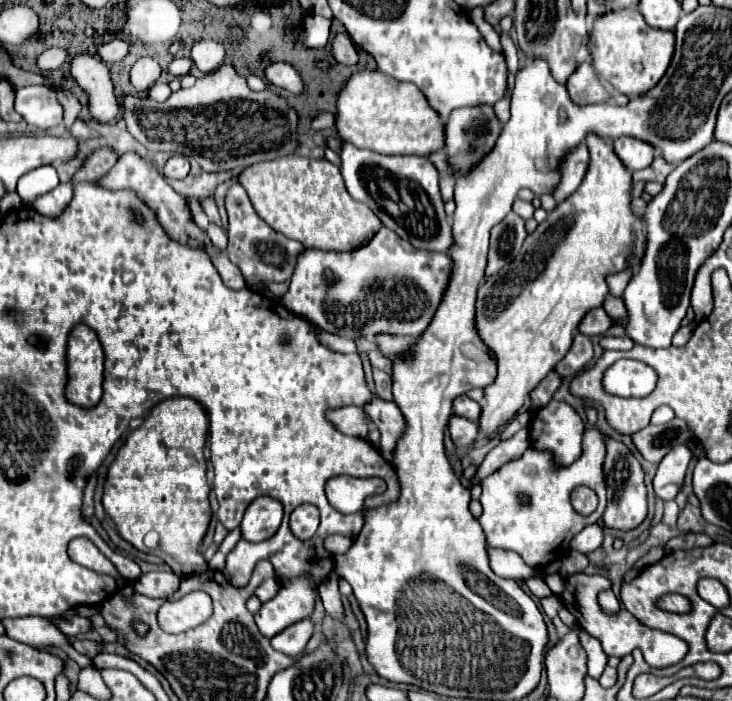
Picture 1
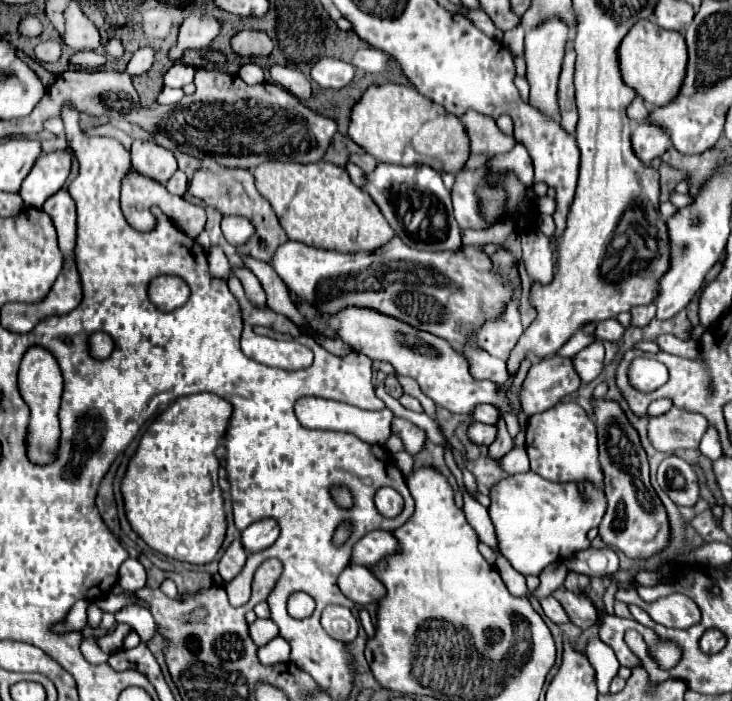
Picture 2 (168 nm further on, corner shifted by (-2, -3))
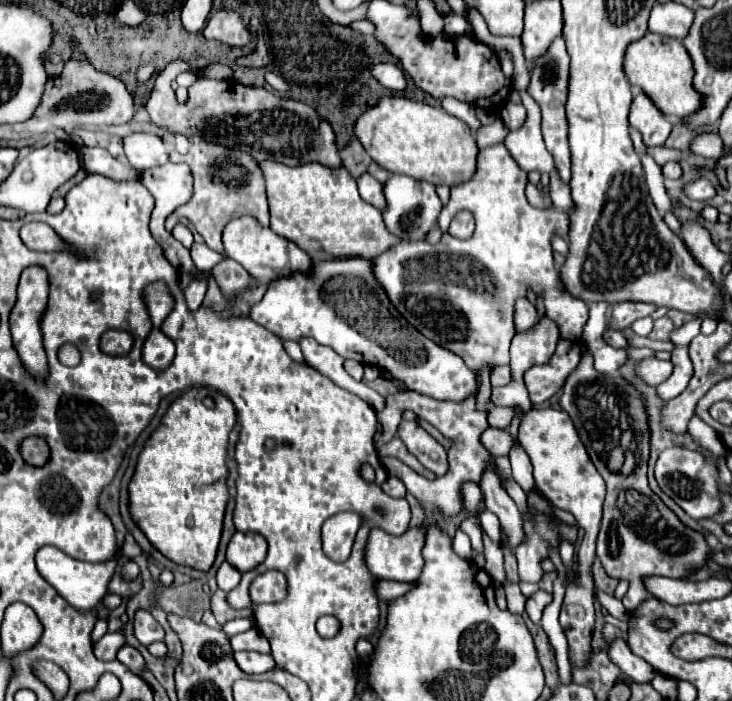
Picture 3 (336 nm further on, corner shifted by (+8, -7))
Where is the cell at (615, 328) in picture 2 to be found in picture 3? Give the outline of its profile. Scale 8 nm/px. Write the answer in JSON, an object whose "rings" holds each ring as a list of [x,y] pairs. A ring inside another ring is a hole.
{"rings":[[[606,330],[604,340],[614,348],[626,348],[628,346],[628,342],[626,342],[626,338],[624,338],[624,334],[620,330]]]}

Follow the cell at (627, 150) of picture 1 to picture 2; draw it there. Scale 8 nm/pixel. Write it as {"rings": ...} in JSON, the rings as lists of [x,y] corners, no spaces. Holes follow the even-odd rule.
{"rings":[[[652,122],[634,126],[632,146],[634,152],[638,152],[638,158],[642,158],[646,164],[650,164],[654,158],[660,158],[670,148],[670,144],[670,134],[662,130],[662,126],[656,126]]]}

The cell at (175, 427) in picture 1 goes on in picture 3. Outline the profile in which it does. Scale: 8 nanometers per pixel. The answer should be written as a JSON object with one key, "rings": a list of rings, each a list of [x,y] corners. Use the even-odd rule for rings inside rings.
{"rings":[[[192,388],[176,398],[166,414],[162,416],[160,426],[146,440],[134,476],[128,484],[128,510],[136,526],[144,532],[150,544],[162,552],[168,560],[206,572],[216,558],[224,510],[228,502],[228,468],[226,468],[226,444],[228,434],[236,422],[234,404],[220,392],[208,388]]]}

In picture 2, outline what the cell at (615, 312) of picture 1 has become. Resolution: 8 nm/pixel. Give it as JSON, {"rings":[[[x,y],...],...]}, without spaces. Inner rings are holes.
{"rings":[[[648,304],[648,306],[638,306],[632,312],[632,324],[634,326],[646,326],[654,316],[656,316],[656,306]]]}

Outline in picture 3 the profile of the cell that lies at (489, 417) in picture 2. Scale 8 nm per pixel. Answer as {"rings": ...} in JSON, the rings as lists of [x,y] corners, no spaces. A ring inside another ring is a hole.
{"rings":[[[494,406],[492,410],[488,410],[488,424],[492,428],[506,428],[510,424],[514,416],[514,410],[512,408],[500,408],[500,406]]]}

